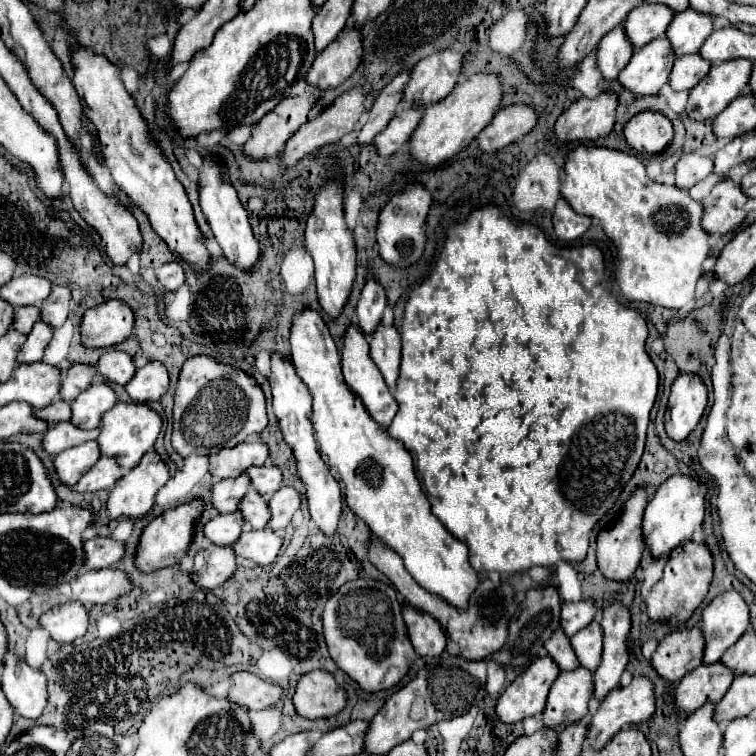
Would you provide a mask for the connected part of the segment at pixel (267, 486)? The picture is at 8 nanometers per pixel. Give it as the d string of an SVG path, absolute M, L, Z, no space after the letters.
M266 463L262 467L252 467L252 469L248 469L248 475L250 475L252 487L258 493L264 493L266 497L276 493L282 485L282 471L276 469L276 465L272 465L272 463Z

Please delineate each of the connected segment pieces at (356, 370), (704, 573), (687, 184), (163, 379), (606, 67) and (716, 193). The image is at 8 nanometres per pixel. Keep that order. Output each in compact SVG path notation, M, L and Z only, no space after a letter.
M356 323L348 325L346 335L344 335L344 347L342 347L342 373L344 373L346 383L354 389L354 393L360 395L360 399L362 399L364 407L368 409L368 413L372 415L372 419L378 421L380 425L388 427L388 425L392 423L396 411L398 411L398 405L396 405L396 399L394 399L394 395L390 393L390 389L384 385L384 379L380 377L380 371L376 369L376 363L372 363L368 339L366 339L364 335L360 335Z
M688 541L688 545L680 549L680 553L672 553L672 557L664 567L664 577L652 587L646 599L646 609L650 619L668 621L672 625L684 623L706 597L712 575L714 575L714 559L712 559L710 547L704 541L698 541L698 543Z
M684 153L676 163L676 187L690 189L698 181L712 173L712 157L702 157L698 153Z
M150 361L136 371L132 381L126 385L126 391L134 401L146 403L160 399L168 391L168 387L170 387L168 369L158 361Z
M624 25L606 33L606 37L598 45L598 69L604 79L616 79L618 73L628 65L634 49L628 37L624 37Z
M718 181L708 197L704 197L704 219L702 225L708 233L730 233L732 229L740 227L746 219L746 203L750 197L740 189L740 183Z

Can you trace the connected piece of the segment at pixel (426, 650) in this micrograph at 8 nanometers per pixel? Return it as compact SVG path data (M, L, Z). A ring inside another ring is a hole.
M406 605L402 609L402 617L408 627L410 641L420 657L440 657L444 653L446 637L440 623L432 615Z

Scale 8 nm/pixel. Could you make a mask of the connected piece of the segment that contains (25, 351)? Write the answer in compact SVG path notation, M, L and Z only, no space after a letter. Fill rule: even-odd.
M38 321L32 329L32 333L28 333L28 339L22 347L22 351L18 353L18 363L32 363L32 361L42 361L44 351L50 343L54 335L52 325L44 325L44 321Z

